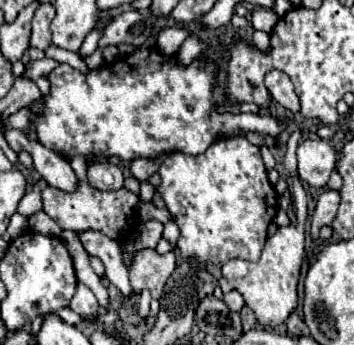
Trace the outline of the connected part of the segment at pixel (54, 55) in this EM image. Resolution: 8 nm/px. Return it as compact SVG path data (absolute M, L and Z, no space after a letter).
M53 44L50 45L48 49L46 49L45 56L58 61L60 64L68 64L83 74L87 74L90 71L86 64L83 62L84 59L78 56L75 52L61 49L54 46Z

